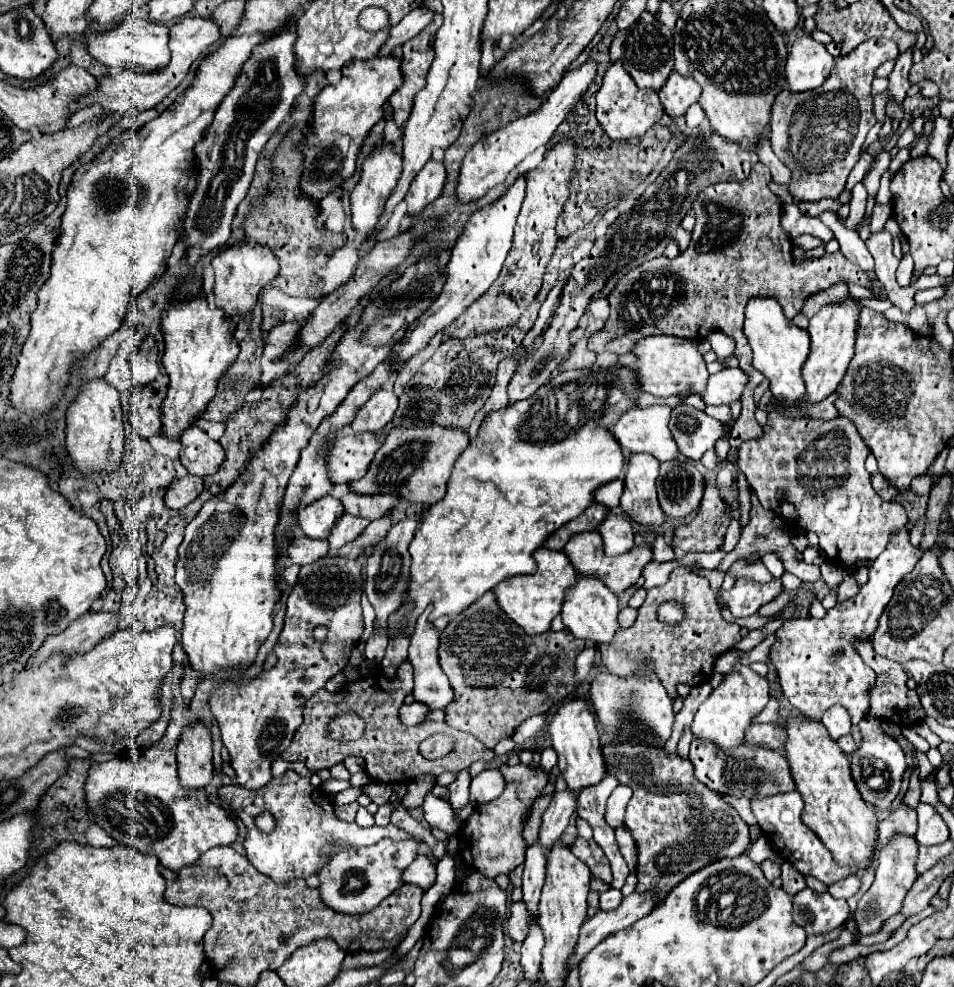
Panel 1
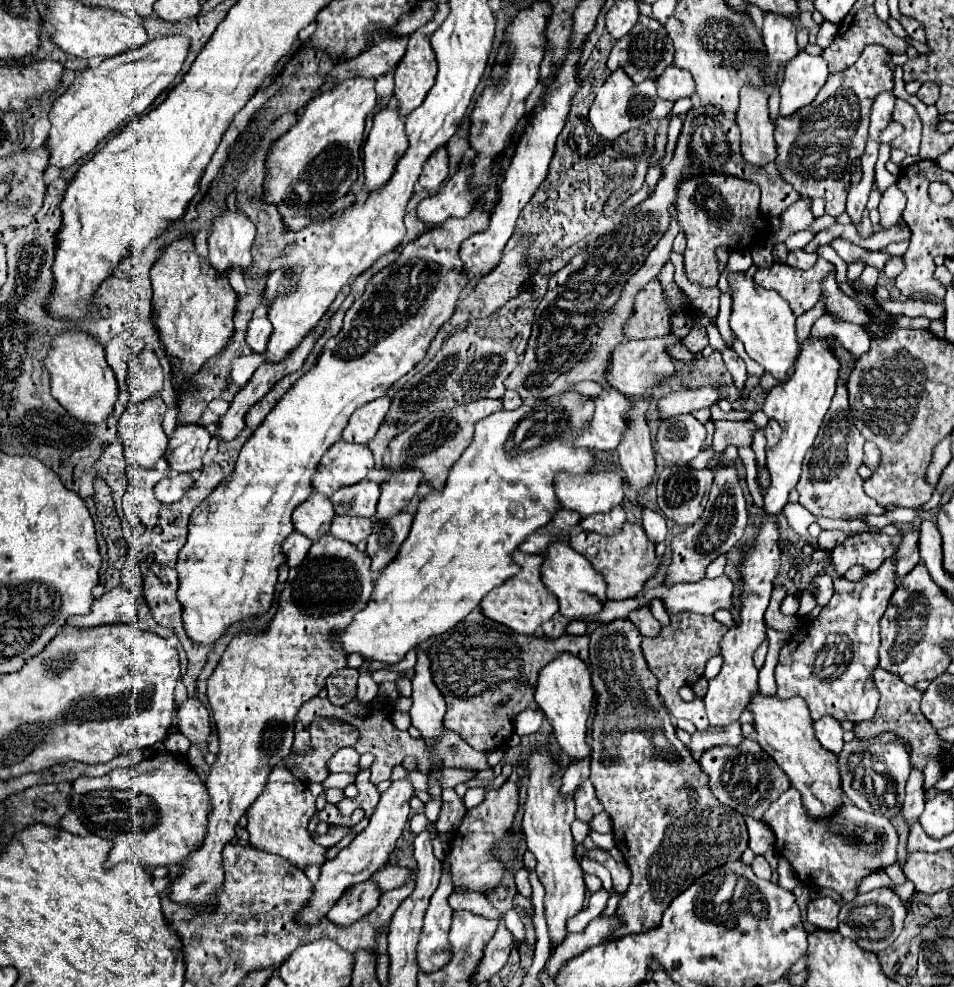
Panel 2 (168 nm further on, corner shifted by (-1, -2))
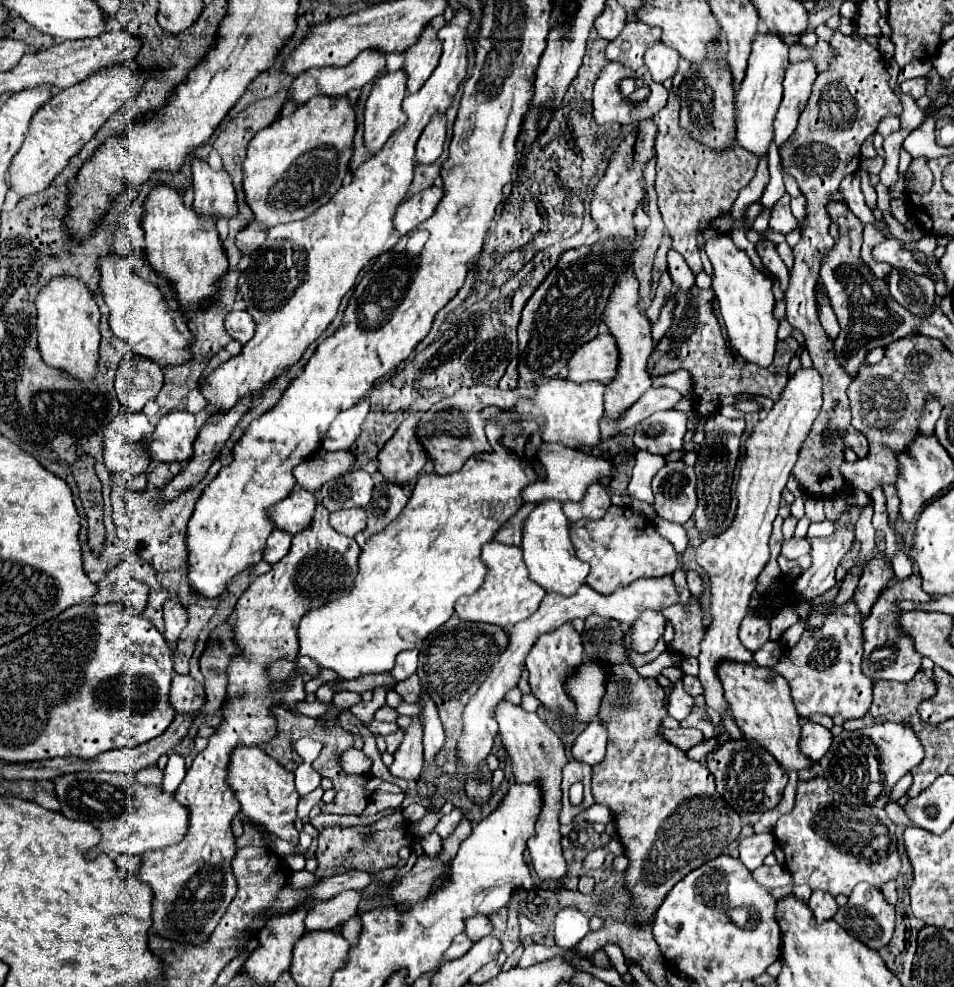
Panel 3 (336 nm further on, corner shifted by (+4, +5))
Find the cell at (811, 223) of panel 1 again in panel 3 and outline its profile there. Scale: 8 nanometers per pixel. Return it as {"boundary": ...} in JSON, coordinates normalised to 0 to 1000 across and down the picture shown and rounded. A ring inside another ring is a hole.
{"boundary":[[[931,240],[925,246],[920,246],[920,256],[918,258],[920,258],[922,266],[933,266],[935,271],[950,271],[954,275],[960,275],[964,279],[973,279],[975,281],[973,271],[966,268],[966,266],[962,266],[956,260],[956,256],[952,252],[948,252],[943,248],[943,244],[937,242],[937,240]]]}

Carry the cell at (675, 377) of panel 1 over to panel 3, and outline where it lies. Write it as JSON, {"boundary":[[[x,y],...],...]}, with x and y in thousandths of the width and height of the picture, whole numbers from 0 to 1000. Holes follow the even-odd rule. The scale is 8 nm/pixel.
{"boundary":[[[639,337],[627,339],[625,343],[616,345],[595,366],[597,378],[595,384],[604,388],[612,386],[631,386],[637,388],[642,382],[646,382],[648,372],[648,356],[646,356],[646,343],[642,343]]]}

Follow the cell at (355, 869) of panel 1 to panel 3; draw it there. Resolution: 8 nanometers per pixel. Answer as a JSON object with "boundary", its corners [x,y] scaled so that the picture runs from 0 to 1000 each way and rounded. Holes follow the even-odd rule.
{"boundary":[[[361,903],[356,909],[348,909],[348,913],[340,913],[323,923],[321,929],[321,941],[331,943],[331,941],[350,941],[352,937],[365,933],[369,927],[375,923],[379,907],[377,903]]]}

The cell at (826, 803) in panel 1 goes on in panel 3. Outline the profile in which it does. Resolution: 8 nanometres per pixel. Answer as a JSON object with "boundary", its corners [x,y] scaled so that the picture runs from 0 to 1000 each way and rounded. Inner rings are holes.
{"boundary":[[[759,670],[753,676],[753,684],[759,696],[759,706],[765,712],[765,722],[782,749],[790,749],[809,763],[822,781],[843,781],[853,777],[853,773],[839,763],[839,726],[834,724],[826,690],[822,690],[822,686],[805,676],[769,670]]]}

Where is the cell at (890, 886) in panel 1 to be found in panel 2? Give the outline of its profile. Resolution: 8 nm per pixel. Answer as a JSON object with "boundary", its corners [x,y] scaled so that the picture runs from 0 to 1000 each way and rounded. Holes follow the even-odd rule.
{"boundary":[[[921,900],[915,904],[900,906],[894,914],[884,914],[879,924],[879,946],[892,950],[900,960],[909,965],[923,965],[932,960],[947,940],[951,922],[947,920],[942,908],[932,900]]]}

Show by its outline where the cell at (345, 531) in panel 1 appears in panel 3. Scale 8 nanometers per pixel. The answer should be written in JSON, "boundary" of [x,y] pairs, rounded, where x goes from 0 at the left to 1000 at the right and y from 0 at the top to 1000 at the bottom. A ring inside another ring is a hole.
{"boundary":[[[377,514],[350,518],[350,520],[346,520],[346,532],[363,544],[371,544],[375,538],[379,538],[384,534],[384,520]]]}

